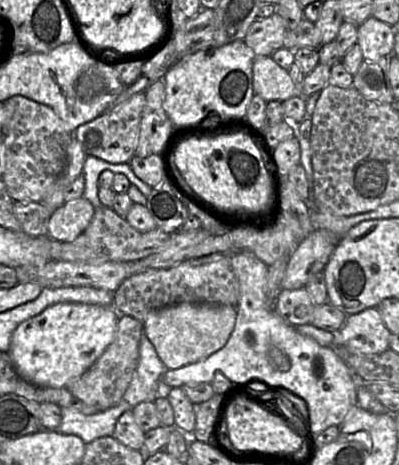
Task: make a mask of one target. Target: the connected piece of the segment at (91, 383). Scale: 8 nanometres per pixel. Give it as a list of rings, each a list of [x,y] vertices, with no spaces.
[[[128,315],[120,316],[117,321],[116,334],[111,344],[88,370],[65,388],[77,399],[100,411],[117,406],[136,370],[142,333],[142,322]]]

